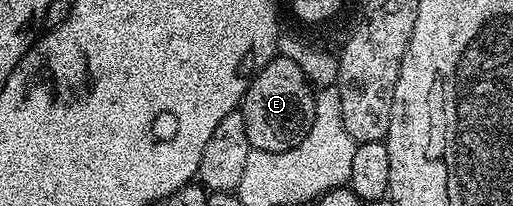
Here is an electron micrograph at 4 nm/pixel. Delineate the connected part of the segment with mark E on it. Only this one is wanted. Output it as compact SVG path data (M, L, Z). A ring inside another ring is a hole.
M276 54L267 65L251 79L243 96L241 113L244 116L246 137L252 149L283 152L299 143L309 134L315 118L313 85L297 63Z

